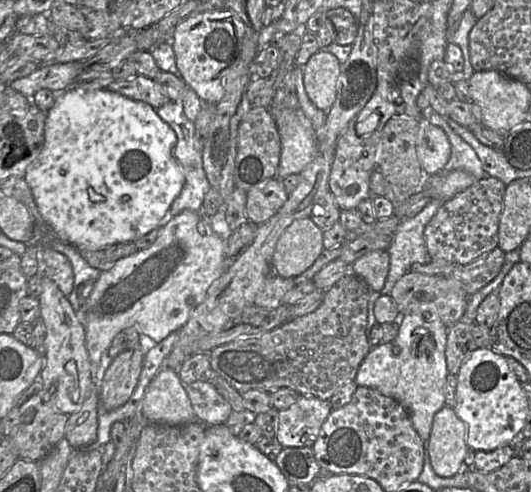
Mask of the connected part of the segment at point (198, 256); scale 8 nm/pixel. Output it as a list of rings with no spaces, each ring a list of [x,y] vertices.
[[[202,207],[200,212],[186,209],[162,227],[149,248],[121,258],[111,268],[101,271],[89,298],[76,313],[86,332],[92,383],[99,389],[99,396],[101,381],[98,380],[98,370],[102,357],[108,354],[114,337],[123,329],[135,327],[139,334],[159,343],[172,332],[181,329],[193,310],[205,300],[211,285],[225,272],[225,242],[226,240],[215,233],[211,225],[204,220]]]

